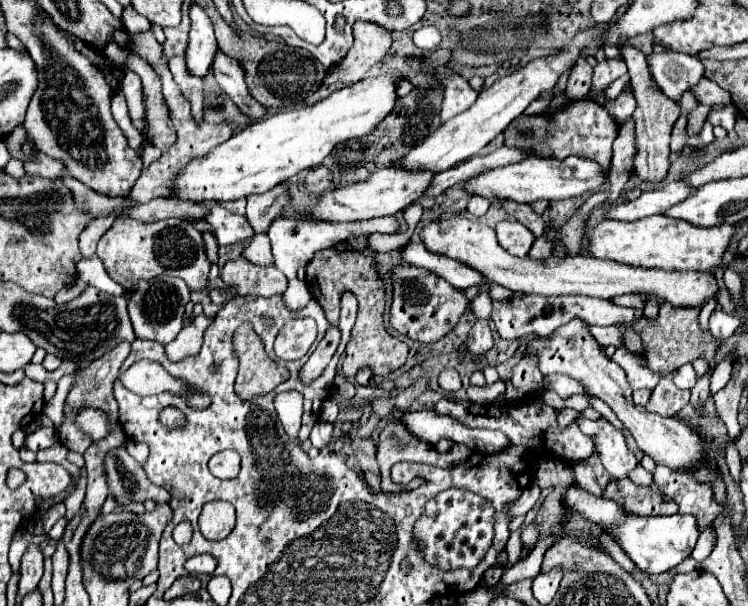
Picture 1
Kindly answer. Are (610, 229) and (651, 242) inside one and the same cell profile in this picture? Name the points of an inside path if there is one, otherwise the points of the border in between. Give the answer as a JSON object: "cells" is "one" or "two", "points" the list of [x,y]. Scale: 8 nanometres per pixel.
{"cells":"one","points":[[631,241]]}

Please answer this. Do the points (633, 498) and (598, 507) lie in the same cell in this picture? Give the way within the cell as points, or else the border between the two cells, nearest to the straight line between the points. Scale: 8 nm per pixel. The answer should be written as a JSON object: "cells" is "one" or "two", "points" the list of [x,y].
{"cells":"two","points":[[602,497],[616,500],[619,504],[624,505],[629,512],[637,513],[641,516],[664,516],[678,513]]}

